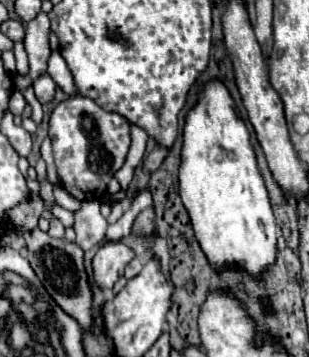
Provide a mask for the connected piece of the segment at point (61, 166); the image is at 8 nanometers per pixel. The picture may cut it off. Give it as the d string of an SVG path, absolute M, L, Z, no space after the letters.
M76 95L62 101L50 115L54 163L62 187L80 201L100 201L112 177L126 161L130 149L130 123L118 113L108 113L92 99Z

